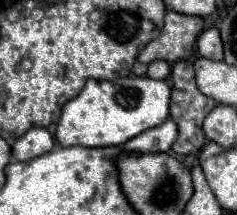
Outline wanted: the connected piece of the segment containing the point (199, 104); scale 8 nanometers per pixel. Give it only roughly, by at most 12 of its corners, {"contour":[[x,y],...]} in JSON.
{"contour":[[190,61],[172,67],[172,151],[200,153],[202,121],[216,107],[200,93]]}

